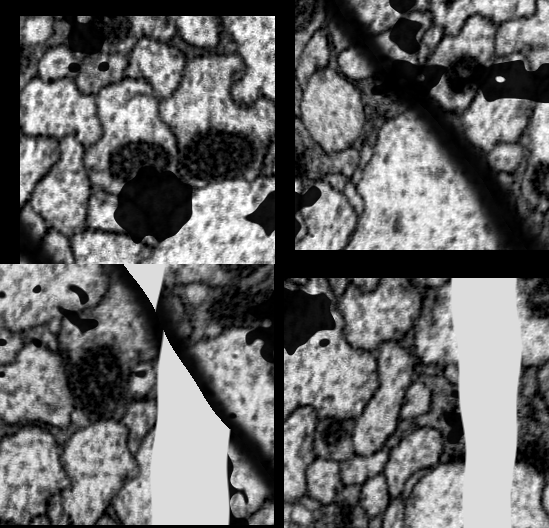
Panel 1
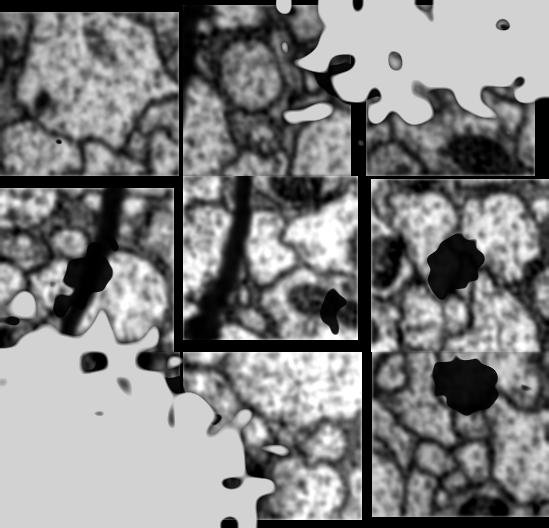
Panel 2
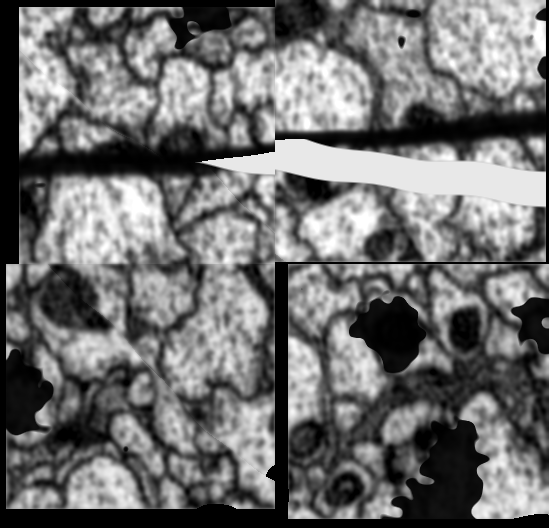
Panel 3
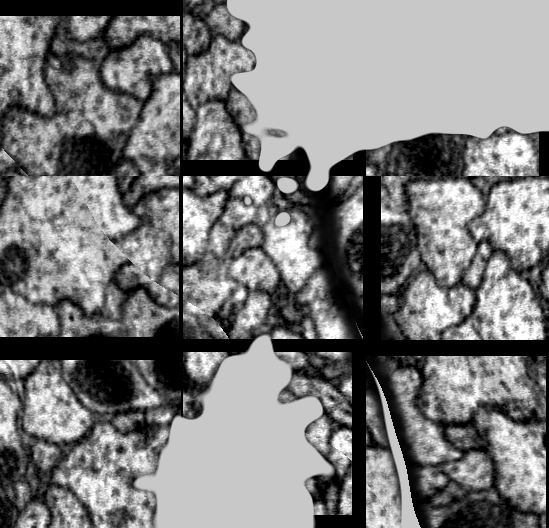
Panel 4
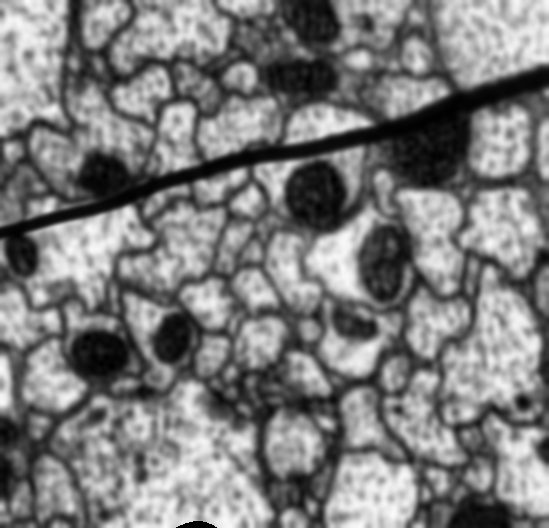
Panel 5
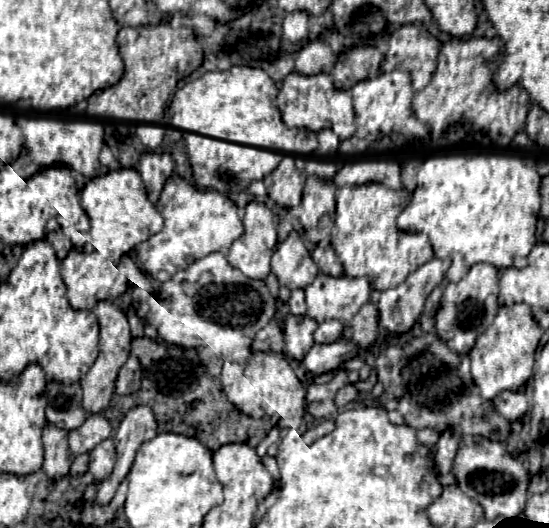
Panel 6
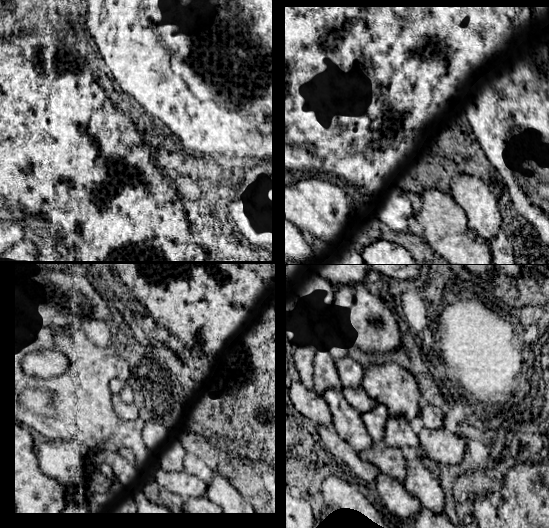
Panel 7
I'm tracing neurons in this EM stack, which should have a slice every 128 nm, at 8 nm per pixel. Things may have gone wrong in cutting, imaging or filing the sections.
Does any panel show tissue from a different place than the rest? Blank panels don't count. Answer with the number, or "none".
7

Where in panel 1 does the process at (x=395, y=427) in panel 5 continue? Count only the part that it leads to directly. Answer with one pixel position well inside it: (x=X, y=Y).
(x=378, y=421)

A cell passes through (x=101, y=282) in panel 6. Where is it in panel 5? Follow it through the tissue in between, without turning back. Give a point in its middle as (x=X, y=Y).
(x=430, y=322)

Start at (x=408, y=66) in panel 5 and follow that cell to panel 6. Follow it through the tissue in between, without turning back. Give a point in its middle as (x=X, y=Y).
(x=128, y=7)

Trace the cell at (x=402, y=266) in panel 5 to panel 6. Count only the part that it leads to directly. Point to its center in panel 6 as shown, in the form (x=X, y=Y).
(x=197, y=224)

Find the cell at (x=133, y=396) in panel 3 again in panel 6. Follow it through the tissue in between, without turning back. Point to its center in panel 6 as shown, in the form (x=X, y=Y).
(x=128, y=377)

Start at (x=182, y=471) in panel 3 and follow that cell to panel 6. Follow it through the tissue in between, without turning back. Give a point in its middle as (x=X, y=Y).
(x=95, y=428)

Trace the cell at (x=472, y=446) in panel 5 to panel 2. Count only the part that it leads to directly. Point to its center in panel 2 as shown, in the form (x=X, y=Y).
(x=469, y=422)

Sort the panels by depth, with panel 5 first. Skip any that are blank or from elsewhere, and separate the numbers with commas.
5, 4, 2, 3, 1, 6

